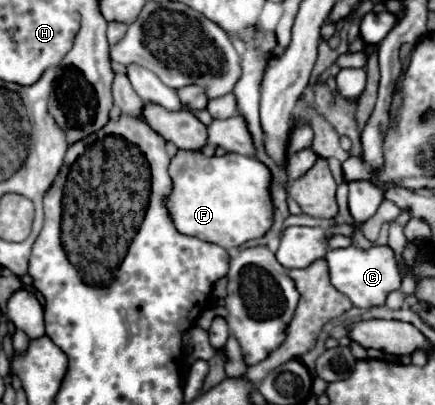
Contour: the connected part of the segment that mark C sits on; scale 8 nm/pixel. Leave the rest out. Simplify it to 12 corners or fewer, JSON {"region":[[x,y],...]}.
{"region":[[389,245],[331,249],[331,283],[359,309],[401,287]]}

